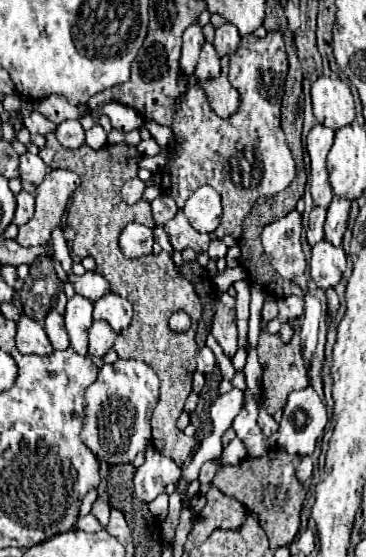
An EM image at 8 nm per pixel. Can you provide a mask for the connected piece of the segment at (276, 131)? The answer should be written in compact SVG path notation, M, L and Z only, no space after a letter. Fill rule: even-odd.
M268 31L264 39L246 35L236 53L230 55L230 83L240 89L240 109L232 117L216 117L200 87L192 87L182 95L172 123L178 149L174 149L174 157L170 157L162 169L162 191L170 195L180 209L176 217L164 225L174 251L190 247L200 253L208 249L212 239L222 239L224 235L238 239L242 221L246 213L254 209L256 201L274 197L292 183L296 173L294 159L280 129L280 101L286 75L288 59L282 33ZM202 185L210 185L222 195L224 217L220 227L212 233L198 233L190 227L182 211L186 199Z

